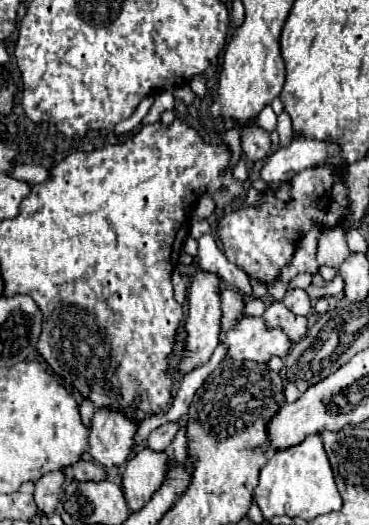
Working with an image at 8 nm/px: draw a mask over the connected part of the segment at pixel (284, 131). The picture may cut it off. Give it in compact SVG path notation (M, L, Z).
M285 111L279 115L277 133L279 133L279 137L281 137L281 145L283 145L283 147L291 143L291 139L293 139L293 129L291 129L291 119L289 119L289 115L287 115Z

